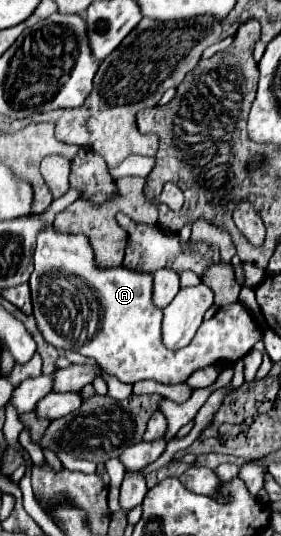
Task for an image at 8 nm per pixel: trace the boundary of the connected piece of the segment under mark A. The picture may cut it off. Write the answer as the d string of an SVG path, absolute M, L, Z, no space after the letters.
M47 227L43 233L39 233L37 237L37 247L35 247L35 271L31 275L31 281L29 281L29 287L31 287L31 297L33 297L33 315L37 319L37 325L39 325L39 331L43 333L45 341L55 345L57 349L71 349L71 351L77 351L85 357L91 357L95 359L107 373L115 375L119 381L123 383L135 383L135 381L141 381L141 379L153 379L153 381L159 381L159 383L169 383L169 385L175 385L175 383L183 383L195 369L201 369L201 367L207 367L207 365L213 365L217 361L221 363L235 363L237 359L241 359L259 339L261 339L261 329L259 325L253 321L253 317L239 305L239 303L229 303L229 305L223 305L211 319L203 321L203 325L199 327L197 335L193 337L193 341L179 349L179 351L169 351L163 347L161 343L161 319L163 319L163 313L161 309L157 309L153 303L151 303L151 285L153 285L153 275L147 275L147 273L131 273L129 269L123 269L123 267L115 267L115 269L99 269L95 267L95 261L93 261L93 249L87 241L85 235L59 235L53 231L53 227Z

